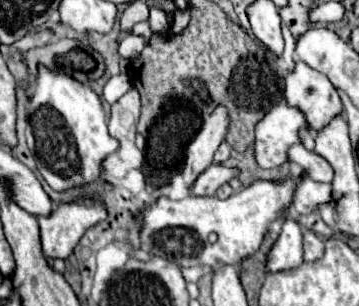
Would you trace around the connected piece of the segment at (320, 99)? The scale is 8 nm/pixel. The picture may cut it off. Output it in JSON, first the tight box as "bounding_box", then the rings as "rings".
{"bounding_box":[285,62,343,130],"rings":[[[297,62],[295,70],[287,74],[285,98],[291,106],[305,112],[307,124],[313,130],[321,130],[337,112],[343,112],[341,98],[329,78],[305,62]]]}

